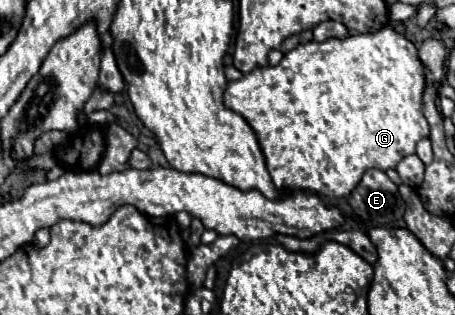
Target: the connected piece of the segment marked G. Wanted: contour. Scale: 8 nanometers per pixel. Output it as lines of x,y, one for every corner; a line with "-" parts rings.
390,25
384,26
380,30
368,34
350,34
346,38
328,38
324,42
306,42
296,46
292,52
284,54
282,62
278,66
264,66
264,68
256,68
250,74
246,74
244,78
230,82
224,94
224,104
230,106
234,112
238,112
240,116
246,118
246,122
252,126
252,130
258,136
260,148
264,152
266,158
266,166
268,172
272,176
272,182
276,184
278,190
286,188
290,192
294,190
312,190
320,196
326,198
342,198
348,196
356,184
360,182
362,174
370,168
378,168
378,170
388,170
388,168
396,168
396,164
404,158
416,152
416,142
422,138
428,138
428,122
426,116
422,112
422,96
424,96
424,88
426,88
426,66
422,64
422,60
418,58
418,48
404,38
403,34
396,33

